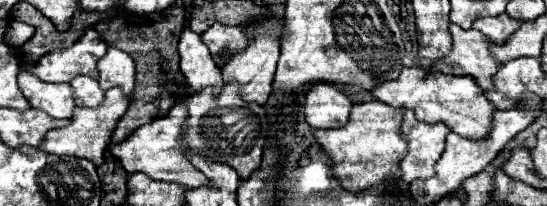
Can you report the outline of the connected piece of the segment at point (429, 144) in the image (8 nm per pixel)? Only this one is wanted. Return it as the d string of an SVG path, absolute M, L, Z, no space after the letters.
M412 111L404 113L402 133L408 137L408 155L402 159L402 181L412 183L414 179L434 177L434 165L445 148L450 129L440 129L444 123L422 123Z

